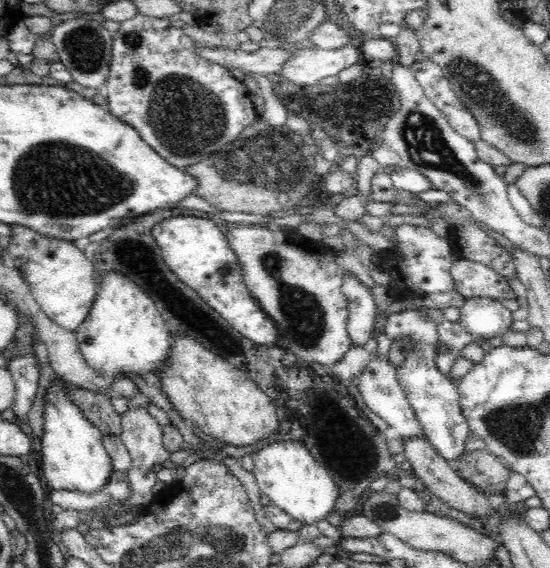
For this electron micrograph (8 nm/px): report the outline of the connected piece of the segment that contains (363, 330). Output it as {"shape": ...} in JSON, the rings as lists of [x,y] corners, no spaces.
{"shape":[[[344,274],[342,291],[350,303],[349,316],[347,317],[347,332],[353,345],[364,345],[371,337],[374,329],[377,306],[371,295],[371,290],[355,275]]]}

